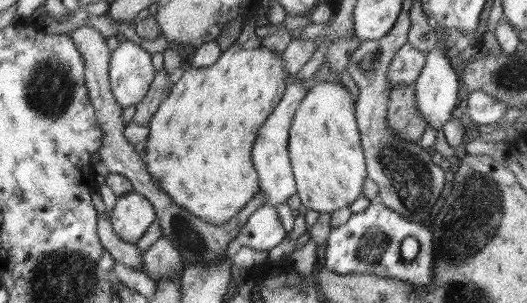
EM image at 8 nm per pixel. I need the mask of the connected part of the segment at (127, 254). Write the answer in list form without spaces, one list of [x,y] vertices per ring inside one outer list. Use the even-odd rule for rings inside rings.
[[[98,215],[98,236],[101,245],[123,265],[131,267],[141,272],[145,271],[144,261],[140,249],[136,244],[130,244],[123,241],[119,236],[115,235],[110,219],[107,215]]]

